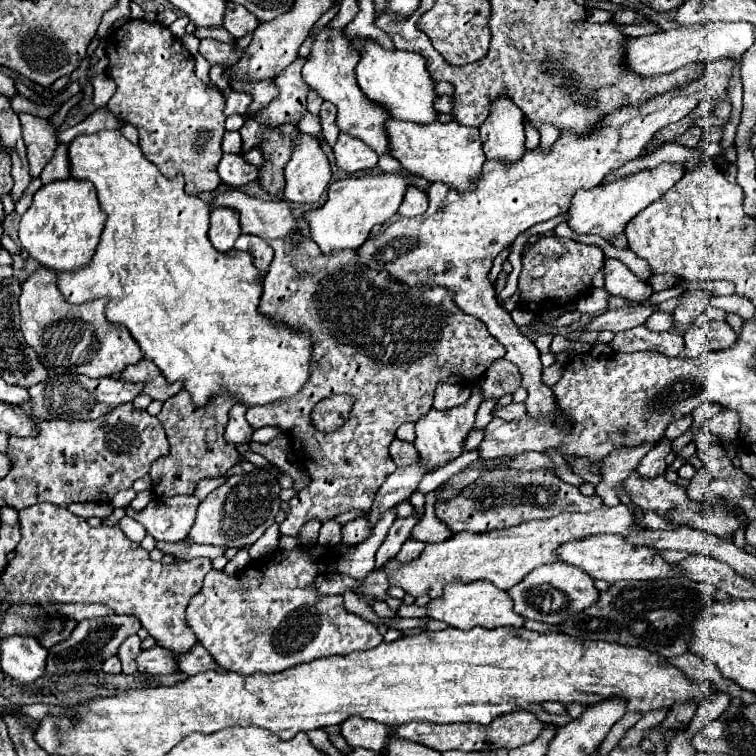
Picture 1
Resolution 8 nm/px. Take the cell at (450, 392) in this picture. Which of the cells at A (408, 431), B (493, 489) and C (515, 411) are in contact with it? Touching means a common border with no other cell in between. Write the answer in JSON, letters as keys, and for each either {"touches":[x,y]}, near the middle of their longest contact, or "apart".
{"A":"apart","B":"apart","C":"apart"}

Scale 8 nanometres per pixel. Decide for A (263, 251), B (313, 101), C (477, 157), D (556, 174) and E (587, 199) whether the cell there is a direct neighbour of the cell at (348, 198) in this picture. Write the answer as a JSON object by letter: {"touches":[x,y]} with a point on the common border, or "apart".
{"A":"apart","B":"apart","C":{"touches":[420,175]},"D":{"touches":[363,243]},"E":"apart"}

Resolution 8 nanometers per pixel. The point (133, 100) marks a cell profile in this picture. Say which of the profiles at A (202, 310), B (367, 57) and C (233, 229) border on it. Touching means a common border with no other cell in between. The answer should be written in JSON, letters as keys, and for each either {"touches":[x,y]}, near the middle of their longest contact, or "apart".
{"A":{"touches":[162,173]},"B":"apart","C":"apart"}

